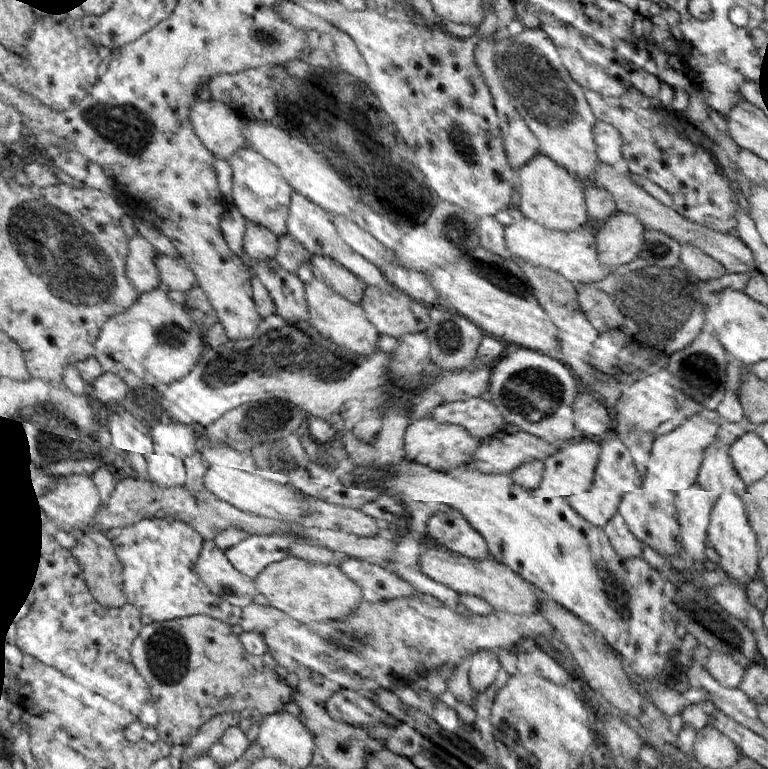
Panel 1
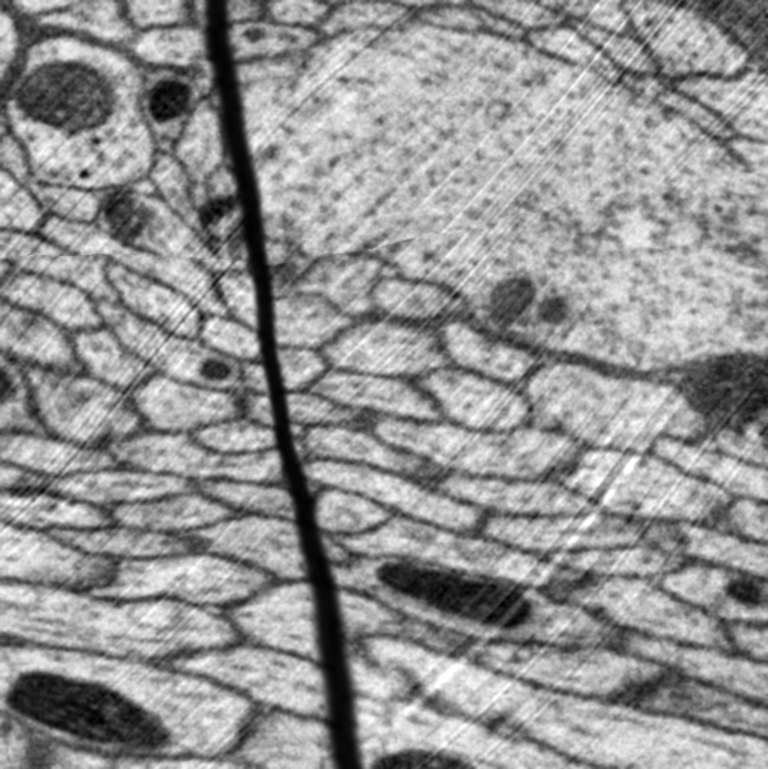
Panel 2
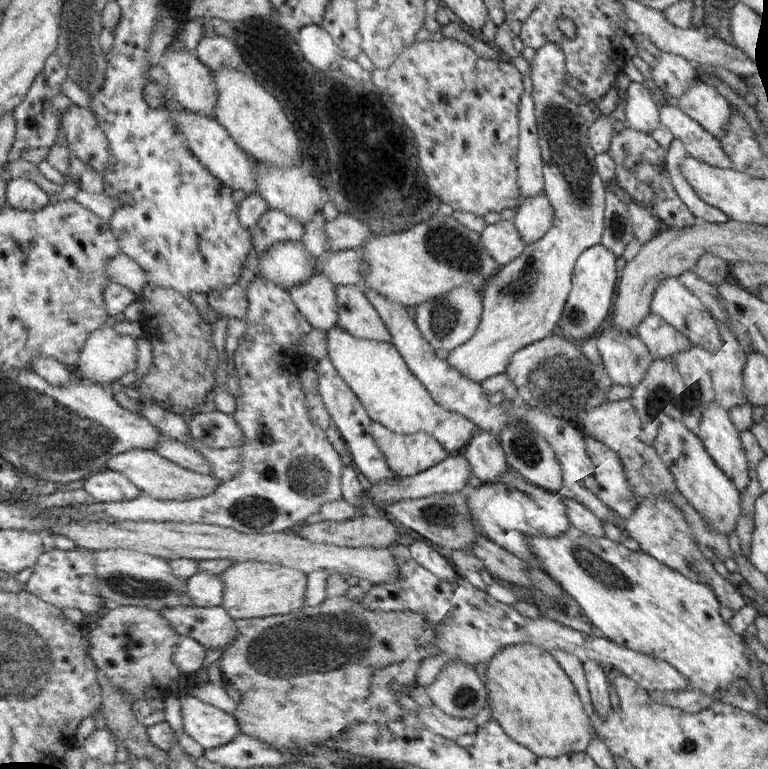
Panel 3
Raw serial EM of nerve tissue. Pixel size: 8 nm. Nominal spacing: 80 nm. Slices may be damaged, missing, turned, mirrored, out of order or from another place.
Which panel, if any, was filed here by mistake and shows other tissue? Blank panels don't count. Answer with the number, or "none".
2

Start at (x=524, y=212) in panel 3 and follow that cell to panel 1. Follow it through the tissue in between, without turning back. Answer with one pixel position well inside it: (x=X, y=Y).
(x=550, y=199)

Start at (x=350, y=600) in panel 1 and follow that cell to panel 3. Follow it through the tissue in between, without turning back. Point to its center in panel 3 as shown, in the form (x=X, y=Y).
(x=262, y=590)

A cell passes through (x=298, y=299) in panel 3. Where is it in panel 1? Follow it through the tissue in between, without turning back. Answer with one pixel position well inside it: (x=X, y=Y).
(x=345, y=285)

